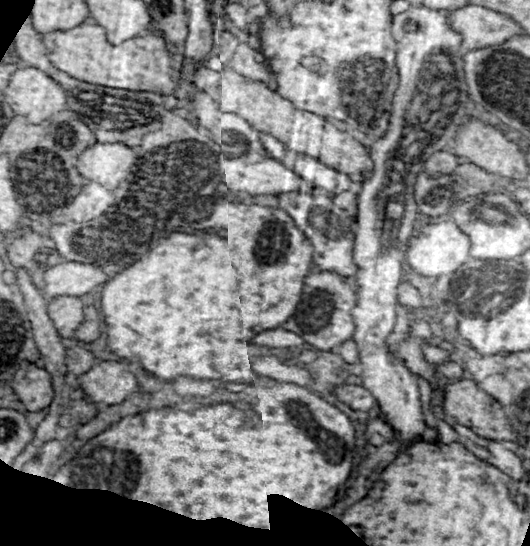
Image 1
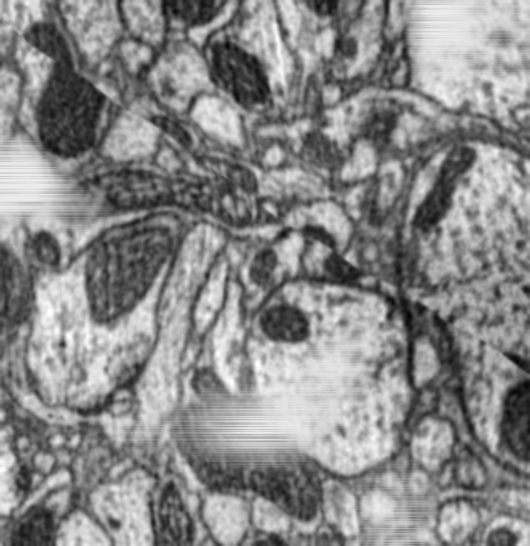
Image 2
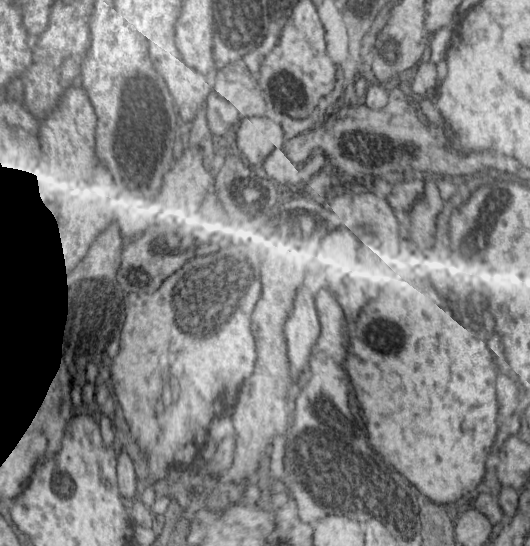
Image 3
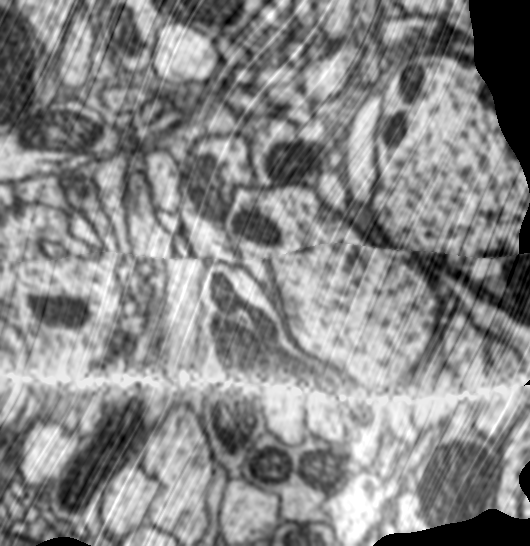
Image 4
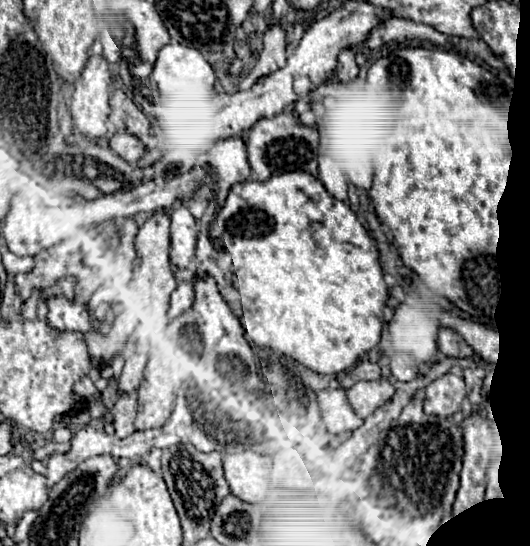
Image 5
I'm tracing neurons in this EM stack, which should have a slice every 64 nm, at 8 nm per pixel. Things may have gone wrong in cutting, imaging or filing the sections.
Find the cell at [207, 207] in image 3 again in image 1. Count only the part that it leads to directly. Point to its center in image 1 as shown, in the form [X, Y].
[443, 162]

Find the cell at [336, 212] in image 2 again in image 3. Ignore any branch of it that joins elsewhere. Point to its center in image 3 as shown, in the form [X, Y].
[368, 225]

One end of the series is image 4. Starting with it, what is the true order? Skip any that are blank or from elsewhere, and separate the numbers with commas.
4, 5, 1, 2, 3

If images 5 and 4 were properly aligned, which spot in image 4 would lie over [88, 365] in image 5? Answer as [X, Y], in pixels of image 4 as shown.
[113, 298]

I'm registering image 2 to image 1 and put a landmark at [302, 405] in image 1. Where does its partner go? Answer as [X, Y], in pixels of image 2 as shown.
[419, 212]

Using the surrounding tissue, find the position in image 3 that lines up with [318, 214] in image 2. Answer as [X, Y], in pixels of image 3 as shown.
[362, 209]

